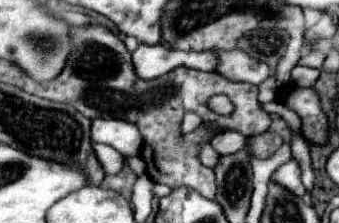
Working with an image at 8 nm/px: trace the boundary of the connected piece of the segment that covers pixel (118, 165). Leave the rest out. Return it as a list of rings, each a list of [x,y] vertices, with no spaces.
[[[94,145],[94,153],[96,153],[106,175],[116,175],[116,173],[122,171],[124,157],[116,149],[112,149],[108,145]]]

